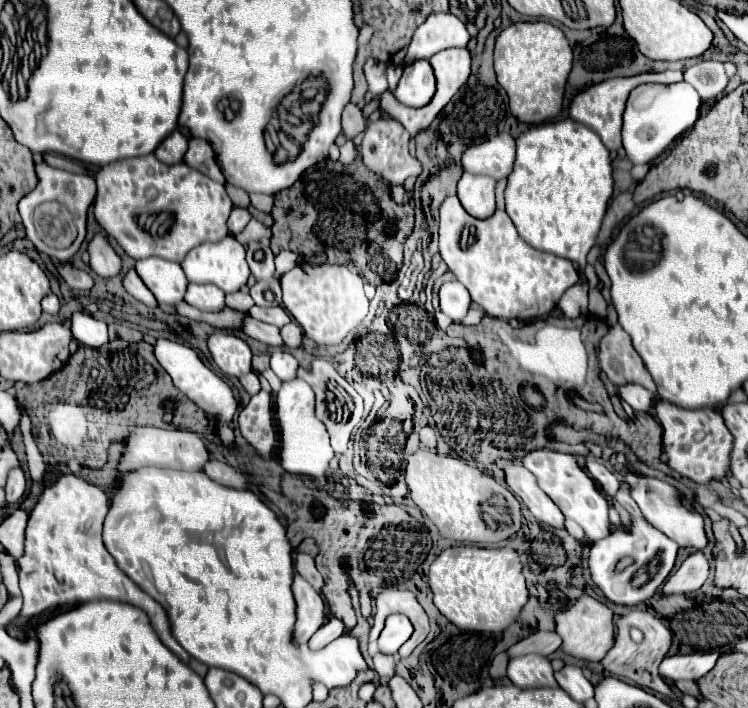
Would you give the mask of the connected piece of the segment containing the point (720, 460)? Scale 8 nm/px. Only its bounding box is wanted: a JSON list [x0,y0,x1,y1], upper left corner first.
[654,399,732,485]

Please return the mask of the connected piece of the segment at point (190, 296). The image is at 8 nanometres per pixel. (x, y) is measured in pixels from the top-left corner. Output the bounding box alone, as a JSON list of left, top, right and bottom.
[184,283,224,311]

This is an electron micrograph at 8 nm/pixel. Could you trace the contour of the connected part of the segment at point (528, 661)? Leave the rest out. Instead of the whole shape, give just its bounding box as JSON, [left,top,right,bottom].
[508,655,558,687]

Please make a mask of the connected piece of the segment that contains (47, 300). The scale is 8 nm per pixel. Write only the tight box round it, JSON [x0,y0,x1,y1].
[42,293,60,315]

